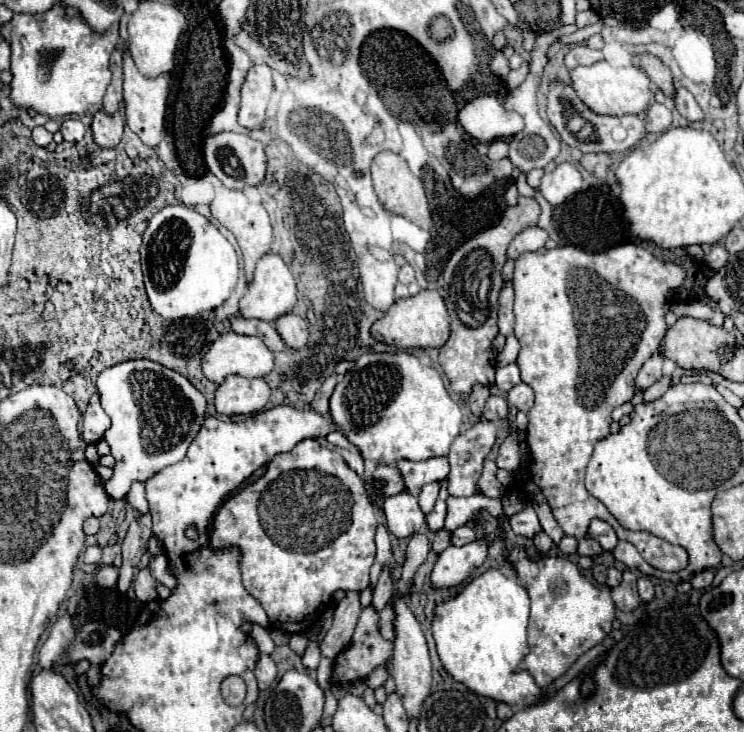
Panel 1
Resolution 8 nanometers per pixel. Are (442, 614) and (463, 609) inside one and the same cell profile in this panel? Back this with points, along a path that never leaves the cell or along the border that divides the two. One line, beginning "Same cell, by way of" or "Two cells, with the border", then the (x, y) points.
Same cell, by way of (451, 607)

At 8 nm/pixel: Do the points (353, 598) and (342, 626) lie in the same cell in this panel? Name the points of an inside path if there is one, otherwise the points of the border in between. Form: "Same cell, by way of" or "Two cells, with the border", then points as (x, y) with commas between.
Same cell, by way of (347, 613)

